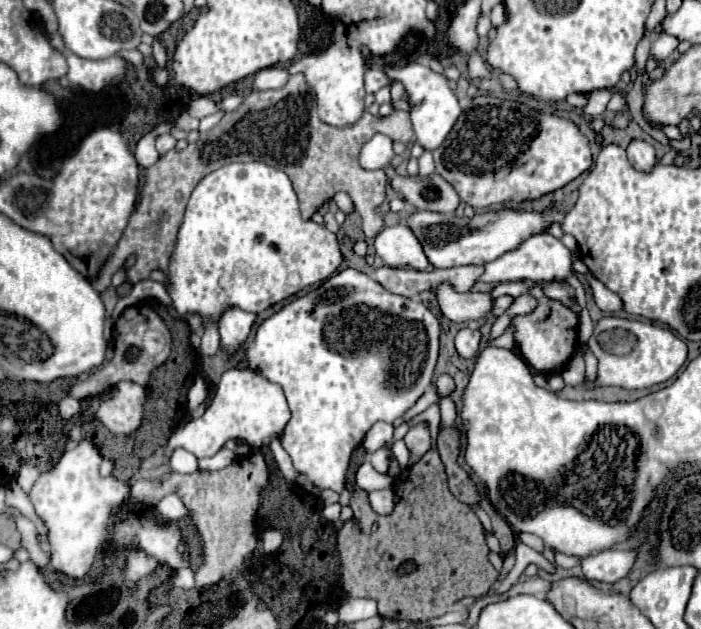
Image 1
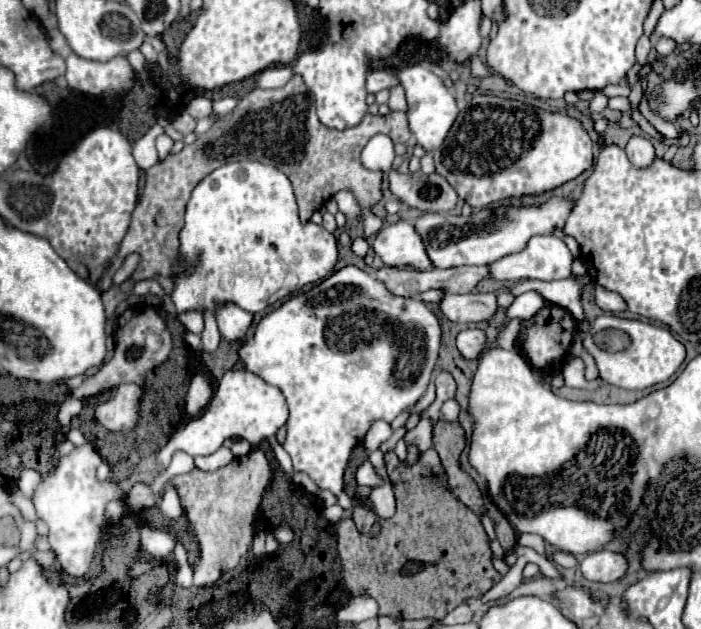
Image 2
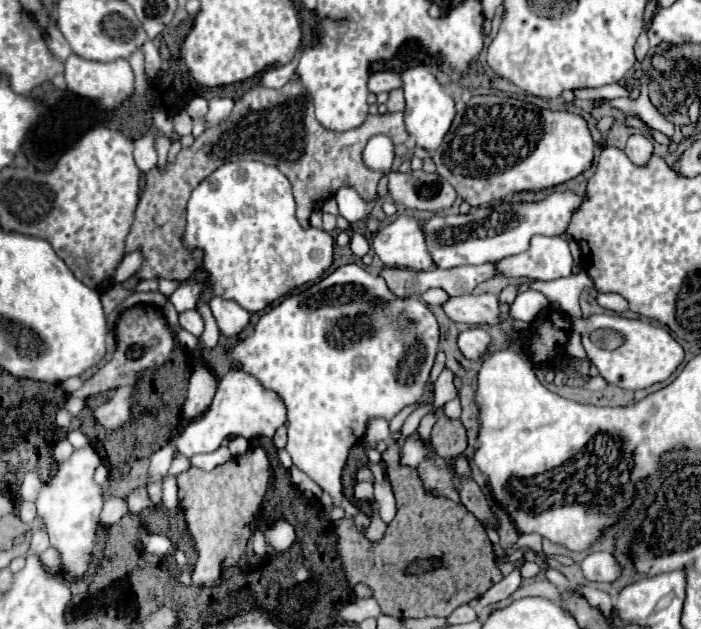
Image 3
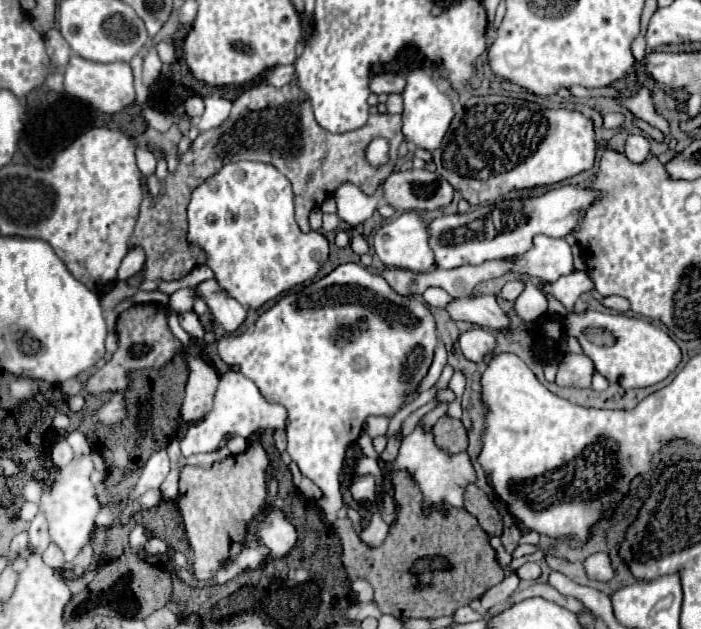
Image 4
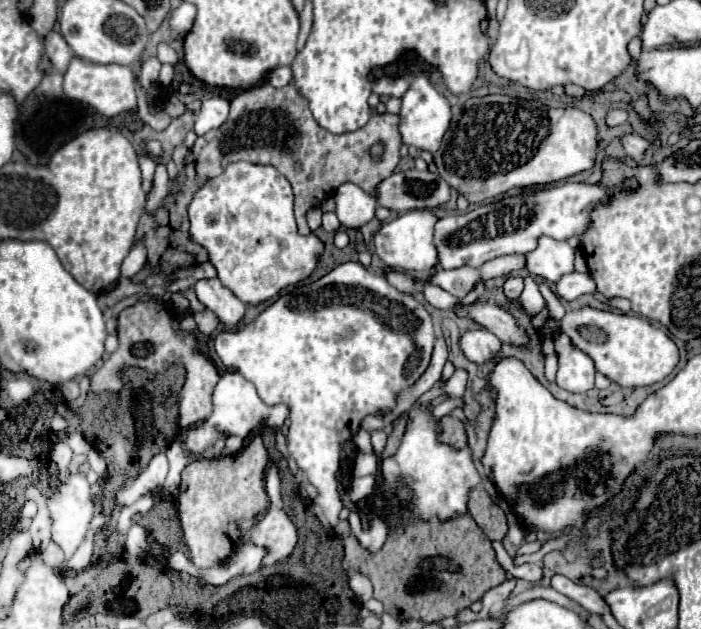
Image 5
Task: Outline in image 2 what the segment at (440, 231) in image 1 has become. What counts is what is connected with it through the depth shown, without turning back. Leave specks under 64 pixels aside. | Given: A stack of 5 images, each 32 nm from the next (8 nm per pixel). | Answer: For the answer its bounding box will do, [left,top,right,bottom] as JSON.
[414,196,576,268]

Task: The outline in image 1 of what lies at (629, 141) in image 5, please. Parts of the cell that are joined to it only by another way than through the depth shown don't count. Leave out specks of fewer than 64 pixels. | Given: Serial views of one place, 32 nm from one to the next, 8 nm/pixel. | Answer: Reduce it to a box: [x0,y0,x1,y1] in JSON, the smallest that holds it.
[626,140,656,172]

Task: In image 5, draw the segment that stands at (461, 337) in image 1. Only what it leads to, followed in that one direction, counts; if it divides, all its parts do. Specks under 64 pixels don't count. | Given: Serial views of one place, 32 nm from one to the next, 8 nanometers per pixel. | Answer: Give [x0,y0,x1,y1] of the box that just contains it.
[460,328,502,364]

